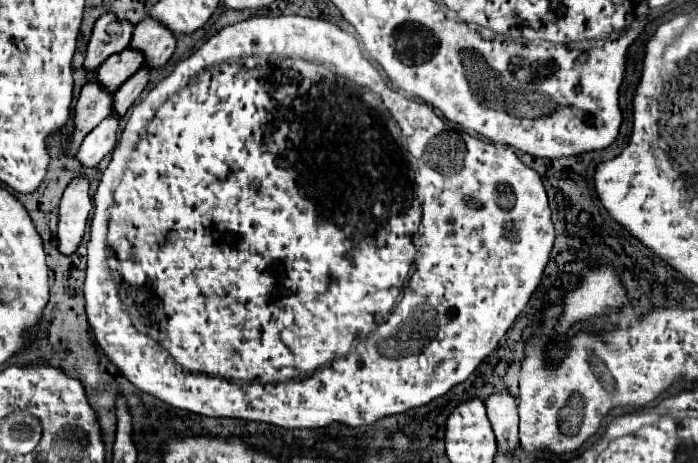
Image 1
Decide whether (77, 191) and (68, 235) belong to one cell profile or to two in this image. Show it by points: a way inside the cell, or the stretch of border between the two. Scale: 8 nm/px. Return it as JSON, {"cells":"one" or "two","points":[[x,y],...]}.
{"cells":"one","points":[[71,215]]}

